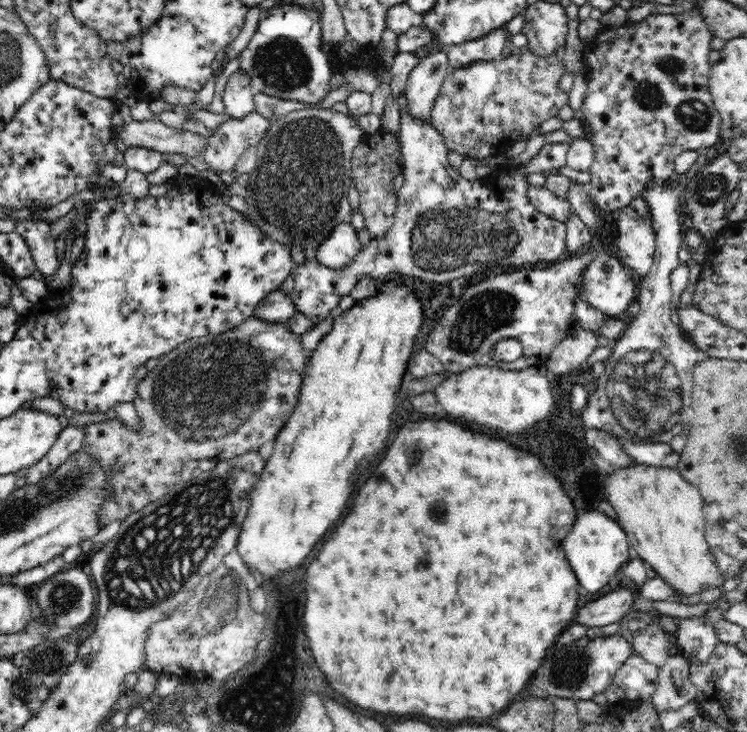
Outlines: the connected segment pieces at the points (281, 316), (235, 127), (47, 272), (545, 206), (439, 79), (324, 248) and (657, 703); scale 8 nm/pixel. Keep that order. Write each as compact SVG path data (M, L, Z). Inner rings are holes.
M280 288L269 292L259 302L254 316L266 322L287 322L296 311L291 294Z
M255 110L242 119L231 119L217 127L217 131L206 140L205 161L220 172L231 172L236 160L248 146L257 146L271 122Z
M23 220L15 222L15 231L21 234L31 250L38 272L48 280L58 272L60 258L50 224L44 220Z
M528 186L528 198L532 204L544 215L558 222L570 220L573 210L567 199L556 196L550 189L544 187Z
M446 50L420 59L408 73L404 95L408 109L417 118L430 121L432 105L440 94L444 78L452 71Z
M346 222L330 232L330 236L315 247L314 260L332 270L344 270L361 250L357 232Z
M675 654L659 668L658 686L649 703L656 714L678 710L689 700L697 699L698 690L690 680L690 666L682 654Z

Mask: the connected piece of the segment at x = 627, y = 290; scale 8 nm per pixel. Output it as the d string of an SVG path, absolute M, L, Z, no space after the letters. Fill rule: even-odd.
M604 250L592 260L583 273L584 294L587 304L608 317L626 318L627 310L636 301L636 283L633 274L622 264L617 256Z

